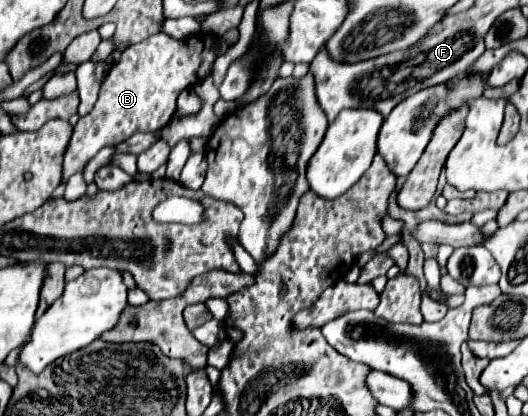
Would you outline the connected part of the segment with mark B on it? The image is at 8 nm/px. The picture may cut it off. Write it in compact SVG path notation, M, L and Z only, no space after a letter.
M155 33L141 43L127 47L123 55L115 51L109 65L117 65L101 83L99 99L93 111L85 117L79 117L77 125L73 127L73 135L63 161L63 181L73 173L79 173L85 163L93 159L95 153L103 147L117 145L139 131L155 133L157 129L165 127L175 113L177 95L185 87L195 85L211 73L215 61L213 45L215 37L209 33L199 33L185 41L177 41L173 37L167 37L165 33Z

